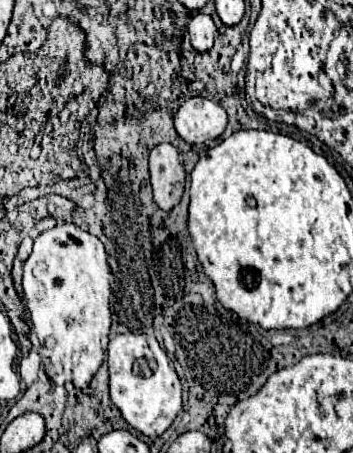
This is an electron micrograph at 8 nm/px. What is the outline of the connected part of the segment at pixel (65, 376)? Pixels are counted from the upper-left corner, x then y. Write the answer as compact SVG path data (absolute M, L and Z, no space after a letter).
M56 224L34 240L34 250L24 264L22 286L32 318L32 332L40 342L40 356L48 378L54 384L86 388L104 360L100 340L110 332L110 266L104 244L74 224Z

